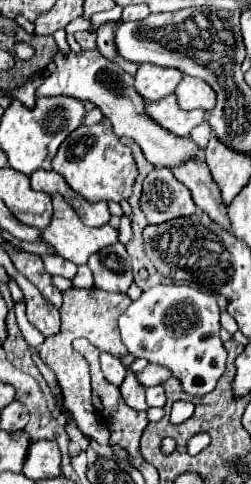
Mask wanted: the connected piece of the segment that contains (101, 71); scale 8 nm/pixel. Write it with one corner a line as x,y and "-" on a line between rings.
97,49
93,51
69,51
63,55
61,51
53,57
55,71
45,79
45,83
37,89
37,95
71,95
81,101
91,101
101,113
111,121
117,137
131,137
143,149
147,161
153,165
173,167
191,155
199,155
199,147
191,141
191,137
175,137
169,131
163,131
159,125
151,123
147,115
143,115
145,101
133,87
133,75
125,73
115,61
105,59

